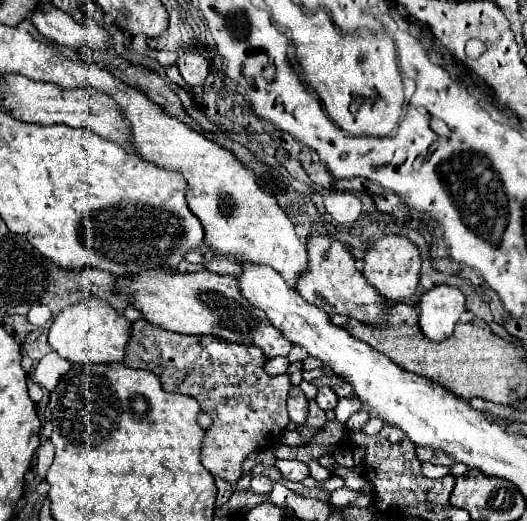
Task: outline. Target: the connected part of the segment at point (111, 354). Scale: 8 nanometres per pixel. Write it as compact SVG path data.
M88 299L76 305L66 307L52 323L48 343L50 347L70 363L84 363L84 365L114 365L122 363L124 351L130 339L132 321L124 315L118 315L110 305L100 299Z

